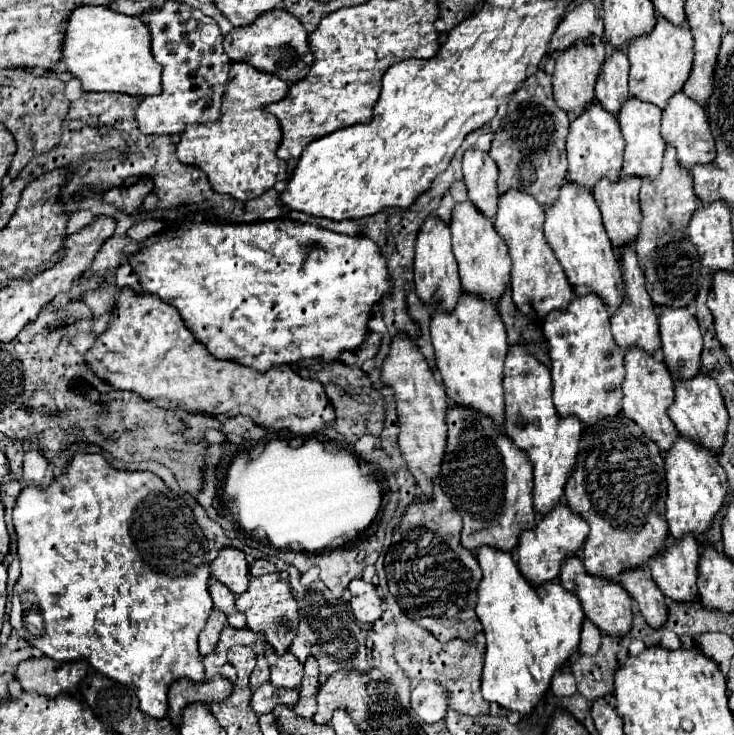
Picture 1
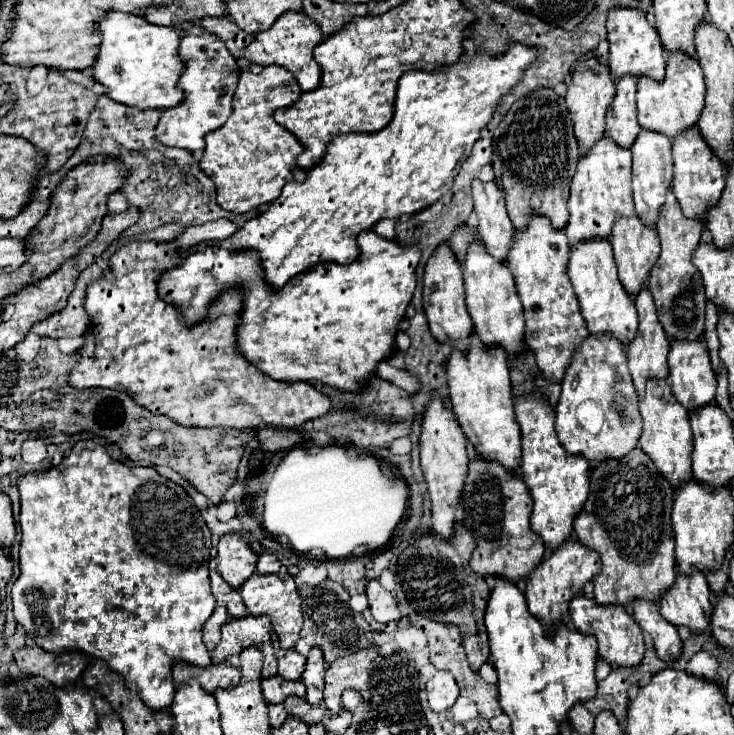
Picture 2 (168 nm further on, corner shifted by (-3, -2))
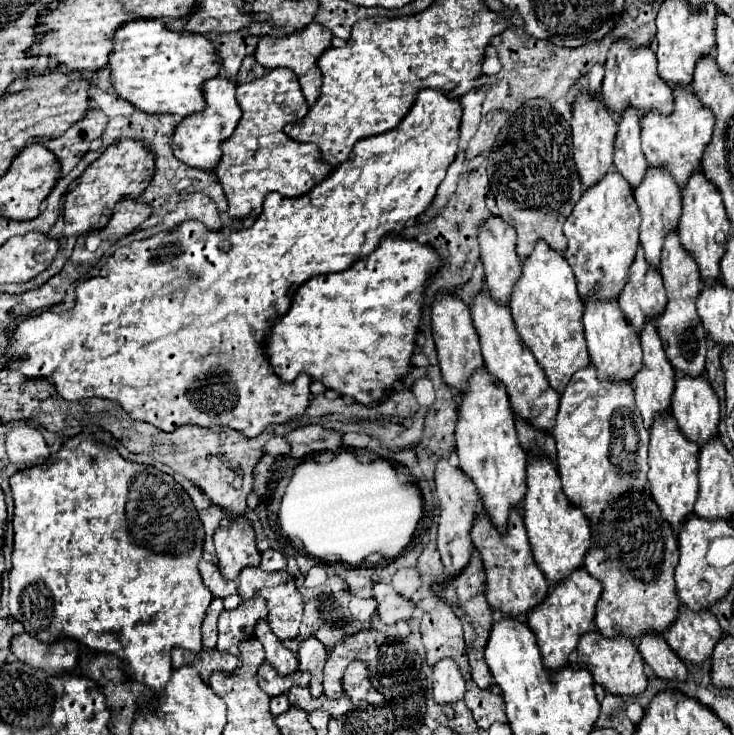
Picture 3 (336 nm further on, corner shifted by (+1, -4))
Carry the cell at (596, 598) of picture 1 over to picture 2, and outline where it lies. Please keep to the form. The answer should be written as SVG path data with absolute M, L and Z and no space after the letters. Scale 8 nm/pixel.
M579 592L579 596L575 596L575 600L571 600L571 604L569 604L569 614L571 614L571 622L575 624L575 628L579 632L593 634L597 638L599 654L609 664L613 664L613 666L637 666L641 662L643 652L645 652L643 632L641 632L639 624L635 622L635 618L623 606L615 606L615 604L601 606L593 598Z

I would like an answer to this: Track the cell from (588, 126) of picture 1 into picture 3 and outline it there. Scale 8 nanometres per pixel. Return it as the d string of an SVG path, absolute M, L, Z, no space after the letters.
M615 172L587 188L583 198L575 204L573 214L565 220L563 234L569 240L565 258L575 272L577 290L583 300L617 300L629 278L631 260L635 260L639 246L639 208L631 186Z

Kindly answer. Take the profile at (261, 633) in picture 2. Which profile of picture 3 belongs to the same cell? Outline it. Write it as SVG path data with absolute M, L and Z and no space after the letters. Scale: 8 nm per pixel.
M263 598L243 600L235 610L223 610L219 616L219 640L217 650L239 654L239 642L253 636L255 622L267 618L267 606Z

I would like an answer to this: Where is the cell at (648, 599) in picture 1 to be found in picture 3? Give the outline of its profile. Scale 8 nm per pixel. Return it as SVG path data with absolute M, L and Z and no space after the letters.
M643 634L643 638L639 640L639 652L641 652L645 664L651 666L651 670L657 678L679 680L679 682L687 680L689 670L687 670L685 662L679 660L675 652L671 652L671 648L663 636Z

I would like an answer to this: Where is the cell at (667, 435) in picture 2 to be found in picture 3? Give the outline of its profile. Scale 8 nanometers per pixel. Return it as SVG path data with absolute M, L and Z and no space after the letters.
M667 414L667 418L657 416L657 420L649 432L651 432L651 442L649 442L651 496L659 504L663 518L667 518L667 522L671 524L671 528L677 534L681 530L683 522L689 518L689 514L693 514L693 506L695 506L697 496L699 496L699 478L697 478L699 448L697 448L697 444L689 442L681 434L681 430L679 430L679 426L671 414Z

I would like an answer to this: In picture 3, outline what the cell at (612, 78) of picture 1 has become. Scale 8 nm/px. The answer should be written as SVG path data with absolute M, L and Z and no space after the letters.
M627 108L617 124L615 138L615 170L631 184L631 188L643 182L643 174L649 164L641 150L641 126L633 108Z

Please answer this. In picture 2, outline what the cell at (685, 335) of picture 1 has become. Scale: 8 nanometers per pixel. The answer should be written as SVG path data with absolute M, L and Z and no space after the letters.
M673 340L669 350L669 382L673 396L687 408L695 410L701 408L715 398L715 372L709 362L709 352L703 340Z

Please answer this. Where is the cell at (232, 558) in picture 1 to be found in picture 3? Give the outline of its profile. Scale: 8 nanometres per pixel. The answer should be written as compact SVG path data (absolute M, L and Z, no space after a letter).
M237 516L227 526L215 530L215 550L219 570L229 580L235 580L245 566L259 566L261 562L253 524L245 516Z

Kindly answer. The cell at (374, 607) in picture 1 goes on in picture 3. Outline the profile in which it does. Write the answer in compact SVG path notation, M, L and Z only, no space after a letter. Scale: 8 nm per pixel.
M375 584L373 596L379 602L379 618L385 624L395 624L399 620L409 620L415 604L395 592L391 584Z

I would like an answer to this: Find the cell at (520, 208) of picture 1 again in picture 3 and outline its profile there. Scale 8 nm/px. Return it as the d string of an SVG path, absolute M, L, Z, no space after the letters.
M543 240L537 242L533 254L523 260L523 274L513 288L509 306L519 336L545 370L551 388L561 394L571 376L589 364L583 336L583 300L577 294L571 266L567 266L567 260L551 250Z

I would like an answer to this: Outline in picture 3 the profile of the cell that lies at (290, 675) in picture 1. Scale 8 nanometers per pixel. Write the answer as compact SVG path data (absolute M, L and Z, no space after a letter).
M261 620L259 624L255 624L255 636L259 638L259 642L265 648L265 660L275 666L279 670L279 674L293 674L297 670L297 656L283 646L283 642L279 638L275 638L275 634L271 632L271 628L267 626L265 620Z

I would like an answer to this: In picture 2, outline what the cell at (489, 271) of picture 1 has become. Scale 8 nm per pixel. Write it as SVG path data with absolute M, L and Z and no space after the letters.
M471 242L467 248L467 256L463 262L463 276L465 276L465 292L467 292L467 310L475 324L475 332L483 340L483 344L499 344L509 354L519 354L525 350L523 334L525 334L525 320L521 300L515 288L515 280L507 262L493 260L489 256L483 242Z

